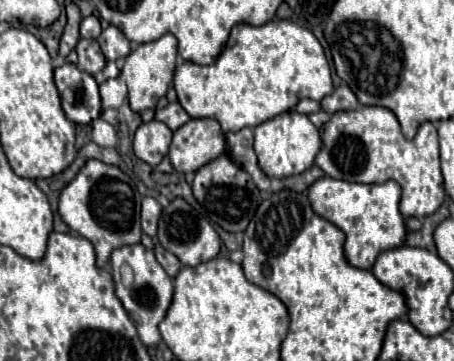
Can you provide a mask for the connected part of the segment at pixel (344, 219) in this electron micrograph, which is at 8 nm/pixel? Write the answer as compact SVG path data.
M321 176L307 190L311 208L317 216L329 220L339 230L345 232L345 258L353 268L371 270L379 252L397 248L405 240L405 222L399 212L401 186L395 180L383 184L357 184L335 180L331 176Z

